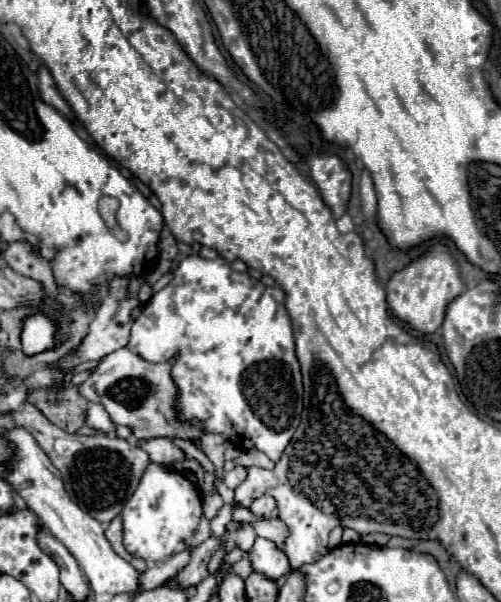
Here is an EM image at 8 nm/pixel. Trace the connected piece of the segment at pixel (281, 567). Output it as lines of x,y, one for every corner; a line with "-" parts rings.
257,537
255,545
251,547
249,561
255,571
265,573
267,577
273,577
273,579
279,579
281,575
289,573
289,561
287,561
285,553
279,551
275,547
275,543
261,539
261,537

